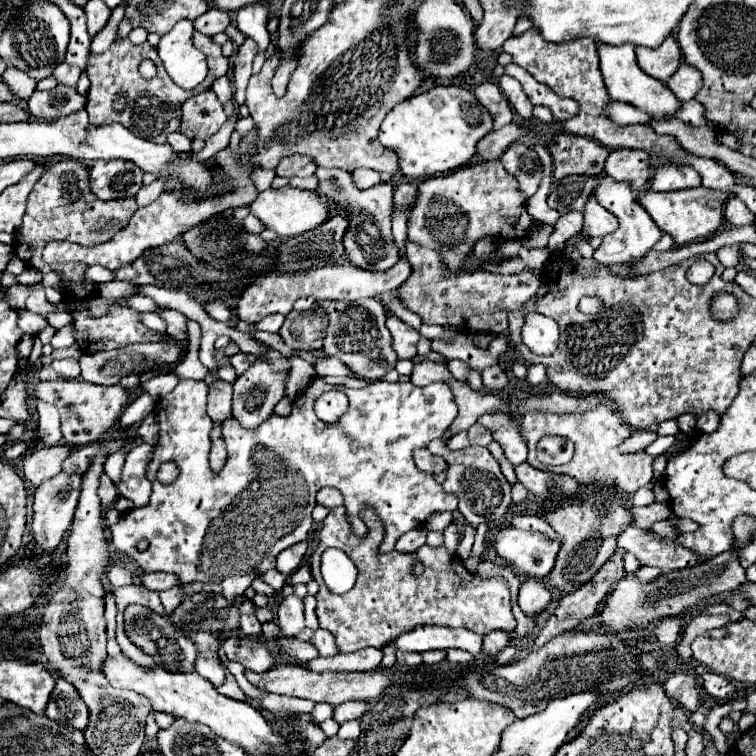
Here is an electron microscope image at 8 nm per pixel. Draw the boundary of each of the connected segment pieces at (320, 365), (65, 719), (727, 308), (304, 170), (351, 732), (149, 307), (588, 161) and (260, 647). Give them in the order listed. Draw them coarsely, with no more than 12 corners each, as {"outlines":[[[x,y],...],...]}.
{"outlines":[[[317,358],[317,376],[353,376],[337,358]],[[59,678],[45,716],[83,730],[89,712],[77,690]],[[718,293],[711,302],[715,320],[733,320],[739,314],[736,298]],[[289,156],[275,174],[285,178],[311,176],[317,164],[307,156]],[[343,722],[337,738],[357,738],[359,722]],[[129,296],[121,302],[137,312],[153,312],[159,308],[145,296]],[[587,136],[549,144],[557,180],[601,174],[611,150]],[[227,638],[223,650],[229,660],[253,672],[275,664],[267,646],[251,638]]]}

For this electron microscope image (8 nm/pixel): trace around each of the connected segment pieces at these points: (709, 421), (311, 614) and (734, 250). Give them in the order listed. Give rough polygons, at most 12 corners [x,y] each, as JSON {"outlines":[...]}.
{"outlines":[[[707,412],[697,418],[697,430],[711,434],[719,428],[719,416]],[[305,598],[305,624],[317,630],[315,598]],[[725,246],[717,250],[723,266],[737,266],[739,246]]]}

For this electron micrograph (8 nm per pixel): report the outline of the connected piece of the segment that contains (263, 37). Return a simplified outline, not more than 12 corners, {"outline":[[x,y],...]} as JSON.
{"outline":[[265,4],[237,12],[237,28],[253,38],[261,52],[269,46]]}

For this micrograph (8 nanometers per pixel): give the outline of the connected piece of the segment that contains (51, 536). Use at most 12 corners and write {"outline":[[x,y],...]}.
{"outline":[[57,474],[35,492],[35,554],[61,542],[81,476]]}

